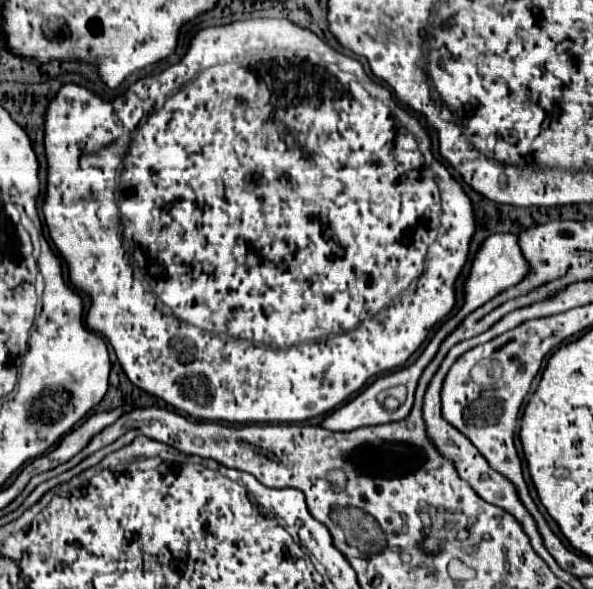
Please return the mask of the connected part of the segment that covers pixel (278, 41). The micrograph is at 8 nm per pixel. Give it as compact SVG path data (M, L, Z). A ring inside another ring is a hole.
M255 17L219 27L205 27L197 31L189 43L185 57L177 65L169 66L159 74L138 80L121 97L103 99L101 95L81 85L65 83L47 105L45 111L47 193L43 199L43 217L53 245L67 261L69 281L79 293L91 299L85 323L93 333L103 335L113 345L117 361L123 367L123 373L129 377L129 381L135 387L143 389L153 397L163 399L165 403L173 405L177 411L197 421L227 421L239 425L297 423L319 415L327 415L339 405L343 405L349 395L357 393L371 377L401 367L421 347L429 331L455 309L457 303L455 283L467 263L469 245L475 235L473 203L463 191L461 183L455 181L455 177L447 171L447 167L439 159L435 159L431 149L431 137L427 129L419 123L419 119L413 115L413 111L399 105L387 87L379 85L369 75L365 75L365 69L357 59L347 57L343 53L339 53L337 57L335 53L337 51L329 47L329 43L325 43L319 35L315 35L311 29L299 27L291 19ZM187 79L191 79L191 103L187 103ZM357 79L365 85L367 93L363 91L359 95L353 93L355 85L351 83ZM267 139L271 139L271 203L267 203L267 191L263 191L263 175L259 175L259 171L255 171L255 163L251 163L251 151L263 151L263 147L267 147ZM117 167L119 167L121 189L125 189L127 185L127 219L121 219L121 211L117 211L113 199L113 191L117 183L117 173L115 173ZM157 299L161 301L163 307L169 309L171 315L161 313L161 309L157 307Z

